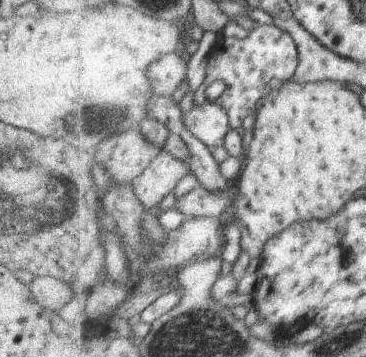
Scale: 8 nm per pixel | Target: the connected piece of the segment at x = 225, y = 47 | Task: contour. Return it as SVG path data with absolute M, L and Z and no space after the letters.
M271 23L257 25L244 38L217 38L215 46L209 55L206 77L203 84L195 92L195 103L200 105L209 103L207 90L215 82L223 82L225 88L214 102L225 106L231 116L231 128L241 129L250 125L253 118L257 118L258 104L267 95L281 90L291 81L299 66L299 51L295 39L282 28Z

